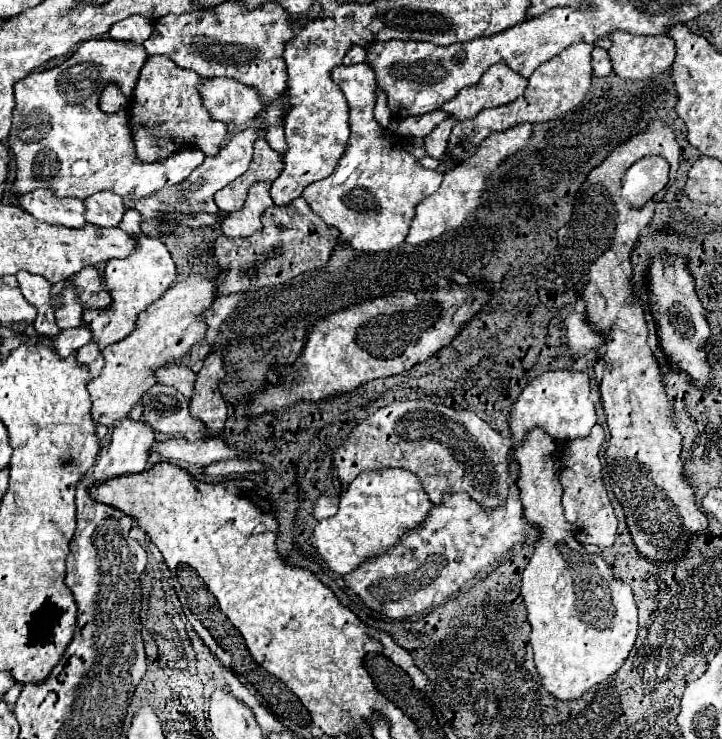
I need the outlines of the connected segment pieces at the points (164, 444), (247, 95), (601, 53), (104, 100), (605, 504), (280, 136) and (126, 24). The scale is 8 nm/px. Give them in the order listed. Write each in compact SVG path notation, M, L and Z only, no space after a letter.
M202 436L194 442L188 442L184 438L170 438L170 440L156 442L152 446L152 452L154 450L160 452L164 456L164 460L190 462L190 464L198 464L198 466L208 466L212 462L236 458L240 454L234 446L226 444L226 440L222 436L220 438Z
M212 78L200 88L210 114L238 128L250 124L250 120L264 108L264 100L256 88L232 78Z
M594 48L592 52L592 68L594 68L594 76L606 76L612 72L612 64L610 64L610 56L604 48Z
M106 86L106 90L102 92L102 98L100 98L100 108L108 114L114 114L114 112L120 112L120 110L126 110L128 106L128 98L114 86Z
M596 424L586 438L580 438L576 442L568 442L566 446L562 446L560 448L560 460L562 460L560 484L564 488L564 494L562 494L564 516L572 524L574 538L580 544L594 544L604 548L616 540L618 520L614 516L606 486L602 482L602 464L598 458L602 442L604 442L604 430L602 426Z
M282 124L268 126L268 128L266 128L266 136L264 136L264 138L268 140L268 144L270 144L276 152L284 154L284 150L286 150L286 140L284 140L284 128L282 128Z
M130 16L110 26L108 36L114 40L132 40L132 42L144 42L152 34L152 22L142 16Z

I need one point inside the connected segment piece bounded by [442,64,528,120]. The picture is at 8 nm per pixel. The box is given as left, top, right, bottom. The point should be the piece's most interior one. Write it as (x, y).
(500, 85)

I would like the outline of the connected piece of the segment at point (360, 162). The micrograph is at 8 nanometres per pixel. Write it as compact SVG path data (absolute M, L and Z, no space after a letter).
M366 62L334 68L332 80L348 100L352 132L334 174L310 184L302 198L326 224L336 226L340 230L340 238L348 240L354 250L392 250L404 242L416 204L440 188L442 174L418 166L416 158L402 150L400 138L382 134L382 128L372 114L376 102L376 78L374 70L370 70Z

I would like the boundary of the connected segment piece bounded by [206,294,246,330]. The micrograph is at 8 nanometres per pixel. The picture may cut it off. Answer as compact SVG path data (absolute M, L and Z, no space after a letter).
M228 294L228 296L218 296L214 300L214 306L206 312L206 324L208 328L220 328L220 324L238 308L240 298L244 298L246 294Z

